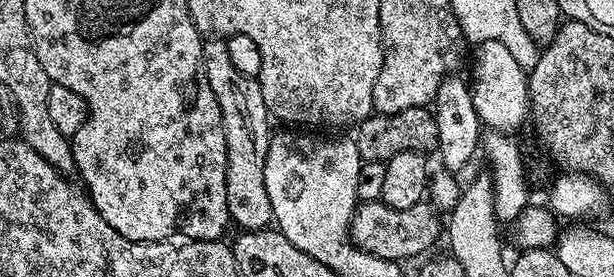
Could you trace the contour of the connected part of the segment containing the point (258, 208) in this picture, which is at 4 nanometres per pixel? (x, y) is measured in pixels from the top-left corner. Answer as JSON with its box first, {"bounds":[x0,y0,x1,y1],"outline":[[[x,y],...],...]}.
{"bounds":[202,39,274,231],"outline":[[[206,39],[202,42],[202,66],[204,75],[220,103],[220,115],[224,123],[226,144],[226,194],[230,220],[242,231],[267,228],[274,220],[272,203],[268,203],[268,189],[264,187],[264,159],[268,159],[268,143],[272,136],[272,118],[266,110],[263,86],[248,75],[240,75],[228,59],[225,40]]]}

